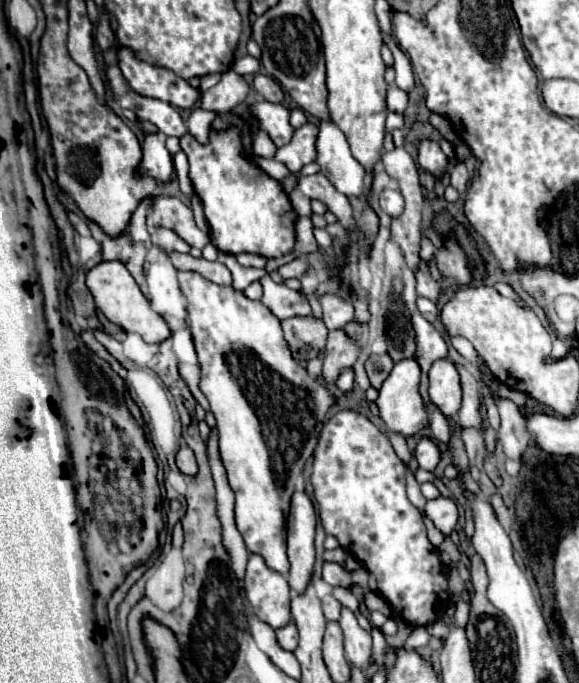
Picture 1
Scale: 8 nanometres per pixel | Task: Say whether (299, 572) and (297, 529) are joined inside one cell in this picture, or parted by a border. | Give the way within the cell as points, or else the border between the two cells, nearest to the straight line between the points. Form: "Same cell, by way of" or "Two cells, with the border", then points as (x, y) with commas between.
Same cell, by way of (306, 561)

